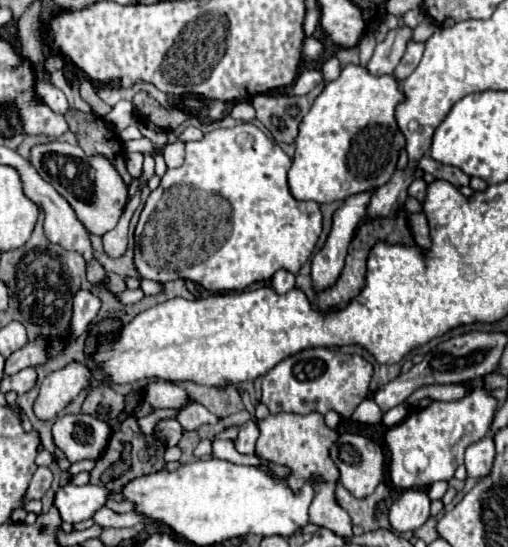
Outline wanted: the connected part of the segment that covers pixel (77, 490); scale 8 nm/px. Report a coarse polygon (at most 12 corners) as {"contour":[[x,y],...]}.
{"contour":[[68,484],[56,492],[64,522],[92,518],[108,500],[102,486]]}

